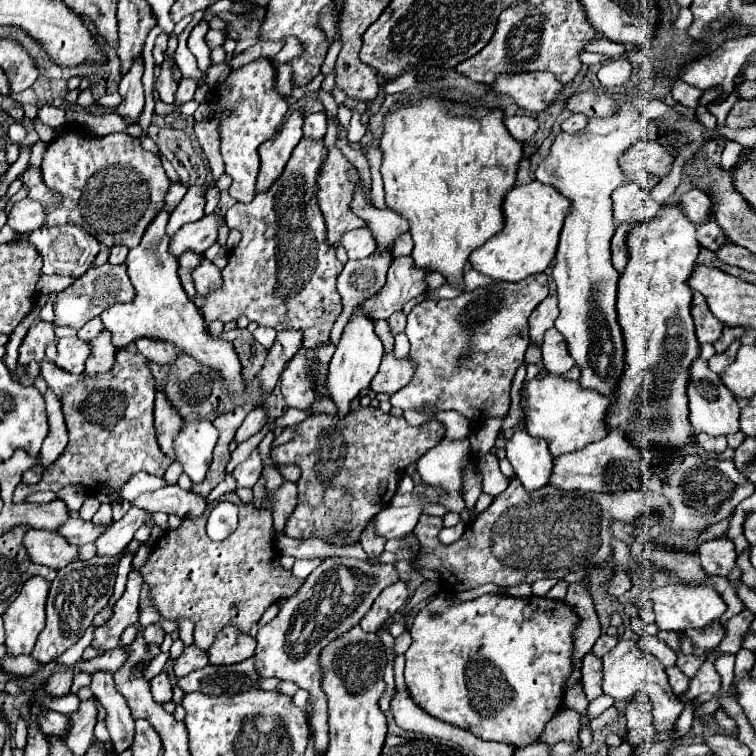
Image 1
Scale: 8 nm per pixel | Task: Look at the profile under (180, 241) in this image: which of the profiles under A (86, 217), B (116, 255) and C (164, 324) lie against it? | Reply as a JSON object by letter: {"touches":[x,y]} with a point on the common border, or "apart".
{"A":"apart","B":"apart","C":{"touches":[170,250]}}

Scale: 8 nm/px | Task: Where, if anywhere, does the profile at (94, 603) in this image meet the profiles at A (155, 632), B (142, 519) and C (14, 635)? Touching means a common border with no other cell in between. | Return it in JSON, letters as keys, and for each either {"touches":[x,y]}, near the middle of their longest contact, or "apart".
{"A":"apart","B":{"touches":[109,554]},"C":{"touches":[45,619]}}

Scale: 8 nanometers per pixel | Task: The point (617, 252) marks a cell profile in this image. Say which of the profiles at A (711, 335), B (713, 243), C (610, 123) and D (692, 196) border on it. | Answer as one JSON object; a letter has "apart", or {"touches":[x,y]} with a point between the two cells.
{"A":"apart","B":"apart","C":{"touches":[610,253]},"D":"apart"}

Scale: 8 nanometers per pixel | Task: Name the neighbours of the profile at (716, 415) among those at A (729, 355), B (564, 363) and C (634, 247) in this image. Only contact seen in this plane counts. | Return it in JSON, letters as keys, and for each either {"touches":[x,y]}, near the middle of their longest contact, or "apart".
{"A":{"touches":[711,369]},"B":"apart","C":{"touches":[685,396]}}

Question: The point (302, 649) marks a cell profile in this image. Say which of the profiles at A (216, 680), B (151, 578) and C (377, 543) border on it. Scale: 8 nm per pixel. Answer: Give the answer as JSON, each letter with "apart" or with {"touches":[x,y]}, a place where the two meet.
{"A":{"touches":[256,667]},"B":{"touches":[293,593]},"C":{"touches":[370,563]}}

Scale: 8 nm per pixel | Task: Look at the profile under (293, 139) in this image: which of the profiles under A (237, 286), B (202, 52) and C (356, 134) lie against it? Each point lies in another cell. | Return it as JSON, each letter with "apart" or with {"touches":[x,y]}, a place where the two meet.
{"A":{"touches":[284,167]},"B":"apart","C":"apart"}

